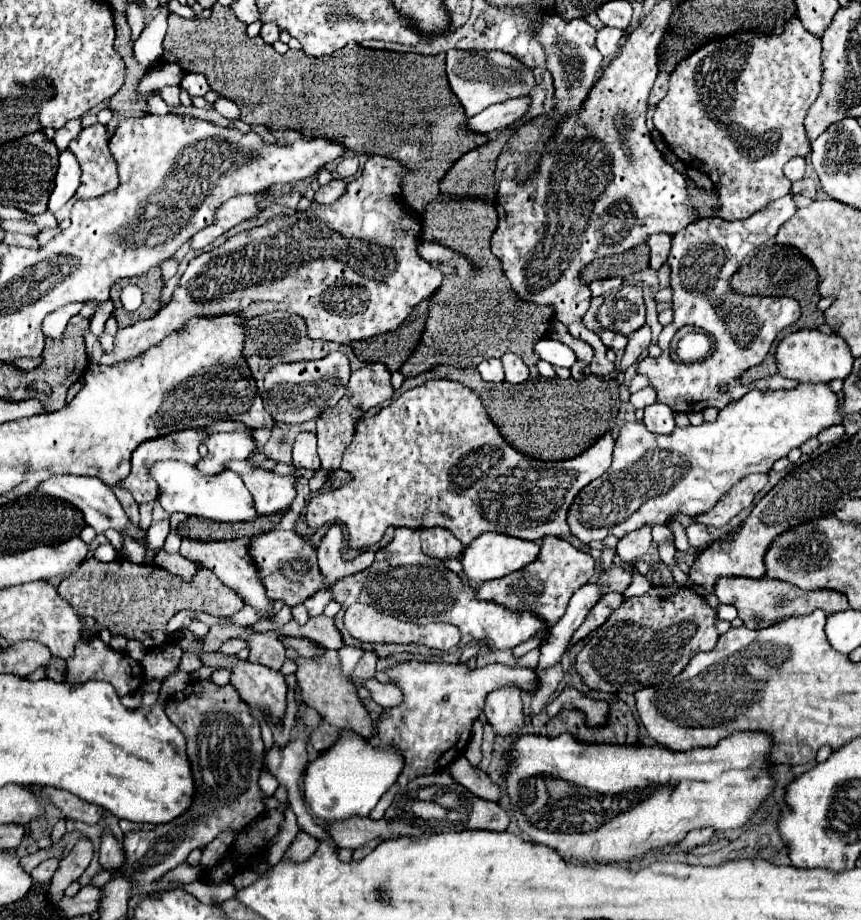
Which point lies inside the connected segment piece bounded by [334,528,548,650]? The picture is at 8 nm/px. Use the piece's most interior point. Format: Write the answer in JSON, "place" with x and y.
{"place":[402,581]}

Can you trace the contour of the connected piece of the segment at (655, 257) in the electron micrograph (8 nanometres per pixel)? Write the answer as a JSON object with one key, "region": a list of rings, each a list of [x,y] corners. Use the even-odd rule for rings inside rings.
{"region":[[[654,234],[648,238],[648,244],[650,244],[650,266],[654,270],[660,270],[664,264],[666,264],[666,258],[670,254],[670,242],[672,242],[672,236],[670,234]]]}

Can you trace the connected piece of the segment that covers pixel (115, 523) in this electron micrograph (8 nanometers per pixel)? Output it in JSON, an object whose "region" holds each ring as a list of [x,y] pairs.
{"region":[[[52,476],[44,484],[40,484],[38,490],[44,492],[44,494],[52,494],[56,498],[62,498],[62,500],[68,500],[70,504],[74,504],[78,510],[82,510],[82,514],[86,518],[86,524],[92,526],[98,534],[106,532],[108,528],[112,528],[112,530],[116,530],[116,532],[120,532],[124,536],[130,536],[138,544],[148,546],[146,530],[140,528],[138,524],[130,522],[130,518],[122,510],[122,506],[118,502],[118,498],[114,496],[114,492],[108,486],[104,486],[98,478],[90,478],[90,476]]]}

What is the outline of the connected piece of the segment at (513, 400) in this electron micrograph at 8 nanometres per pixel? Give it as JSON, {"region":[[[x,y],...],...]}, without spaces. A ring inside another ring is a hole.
{"region":[[[436,366],[430,372],[424,372],[414,378],[406,378],[402,388],[396,392],[400,396],[406,390],[412,390],[426,380],[434,378],[448,378],[454,382],[460,382],[480,394],[480,400],[484,408],[488,410],[492,422],[498,426],[502,436],[520,452],[538,458],[538,460],[568,460],[572,456],[580,456],[594,440],[604,436],[606,432],[612,432],[616,426],[616,414],[620,408],[618,398],[618,382],[602,382],[598,376],[588,376],[582,382],[576,382],[574,378],[562,380],[546,380],[540,378],[538,382],[524,382],[518,386],[512,386],[508,382],[490,384],[484,382],[476,368],[454,368],[454,366]]]}

